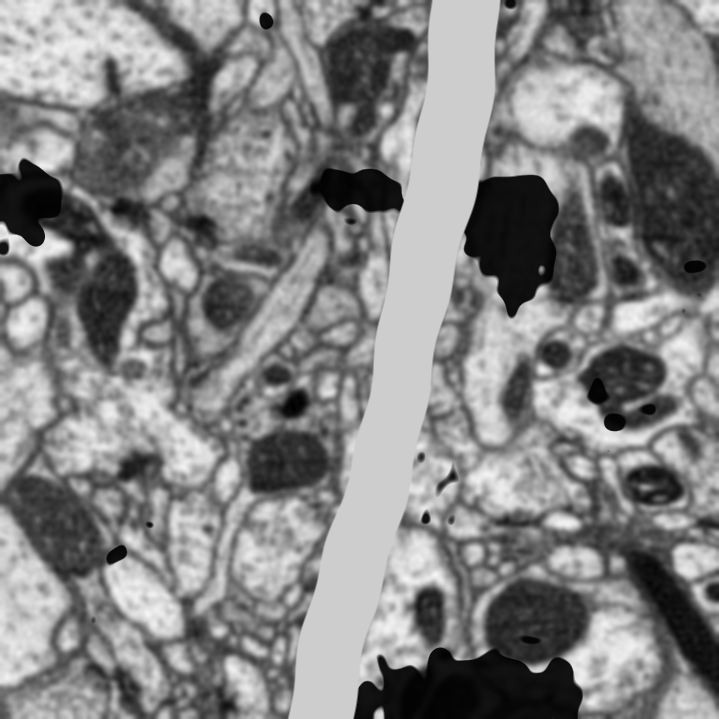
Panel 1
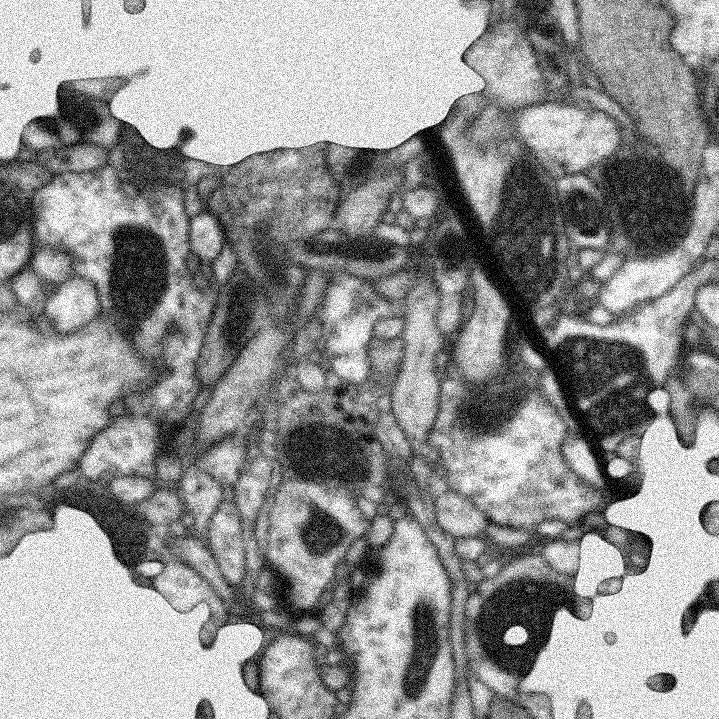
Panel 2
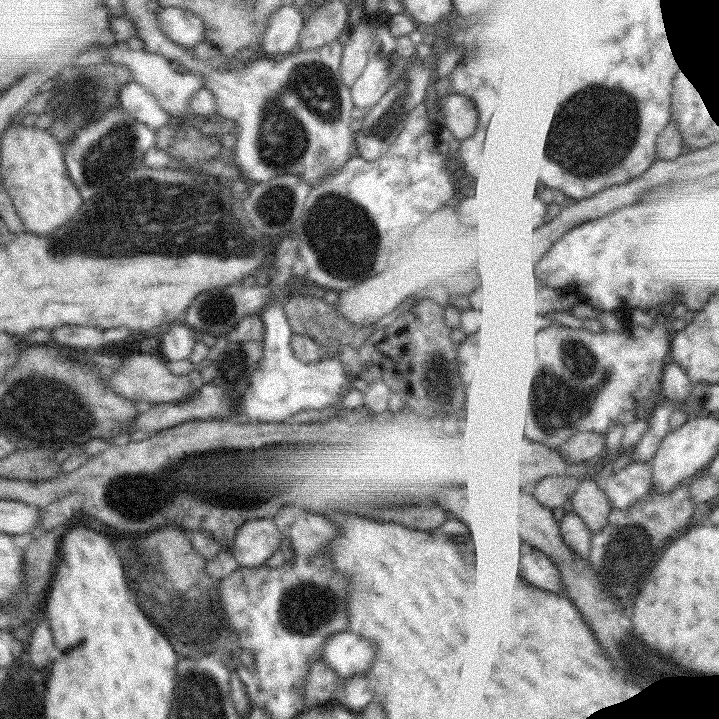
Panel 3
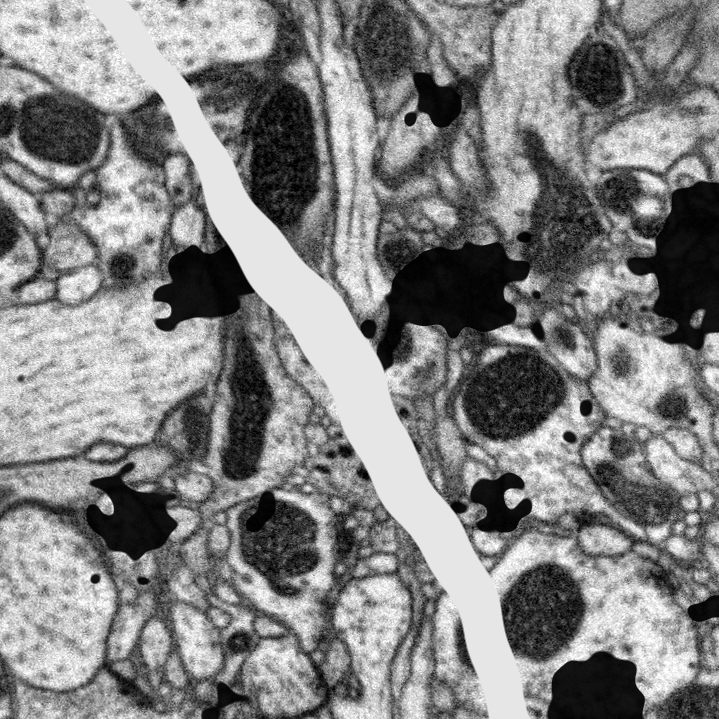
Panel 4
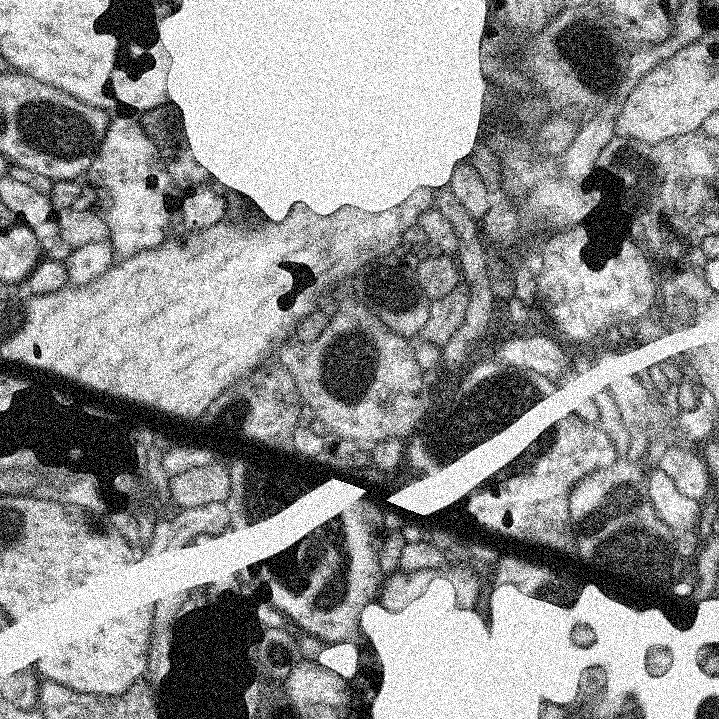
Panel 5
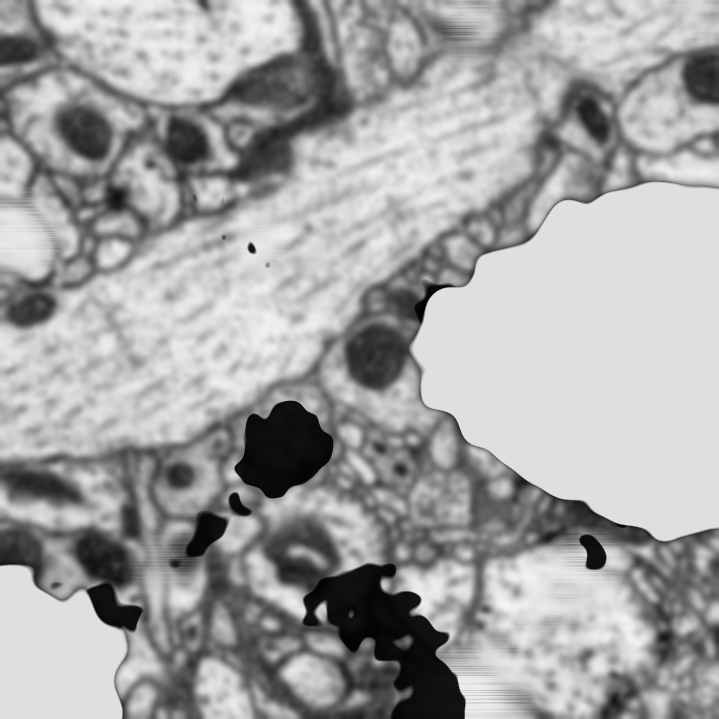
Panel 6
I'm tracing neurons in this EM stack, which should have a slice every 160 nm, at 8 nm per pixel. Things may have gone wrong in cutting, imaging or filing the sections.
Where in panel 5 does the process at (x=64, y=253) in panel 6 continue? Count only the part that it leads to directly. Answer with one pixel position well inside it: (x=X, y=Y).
(x=37, y=208)

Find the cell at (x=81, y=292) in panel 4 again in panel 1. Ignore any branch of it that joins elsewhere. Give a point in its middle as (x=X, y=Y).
(x=26, y=325)

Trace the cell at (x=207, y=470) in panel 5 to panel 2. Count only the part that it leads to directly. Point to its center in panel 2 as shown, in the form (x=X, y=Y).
(x=162, y=508)

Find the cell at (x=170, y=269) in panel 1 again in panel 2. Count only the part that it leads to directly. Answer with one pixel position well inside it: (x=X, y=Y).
(x=206, y=236)

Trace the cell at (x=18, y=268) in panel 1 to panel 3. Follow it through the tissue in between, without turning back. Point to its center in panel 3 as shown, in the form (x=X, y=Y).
(x=321, y=682)

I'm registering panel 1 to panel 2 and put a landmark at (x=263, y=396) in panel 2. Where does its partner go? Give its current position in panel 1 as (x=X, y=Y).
(x=236, y=409)

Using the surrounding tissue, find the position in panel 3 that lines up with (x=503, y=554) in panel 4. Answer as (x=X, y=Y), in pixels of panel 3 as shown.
(x=542, y=190)

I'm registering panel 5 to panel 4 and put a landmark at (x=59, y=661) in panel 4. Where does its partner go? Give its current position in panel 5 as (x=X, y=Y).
(x=89, y=656)

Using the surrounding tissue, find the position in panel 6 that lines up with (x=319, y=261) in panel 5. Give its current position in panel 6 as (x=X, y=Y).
(x=330, y=259)

